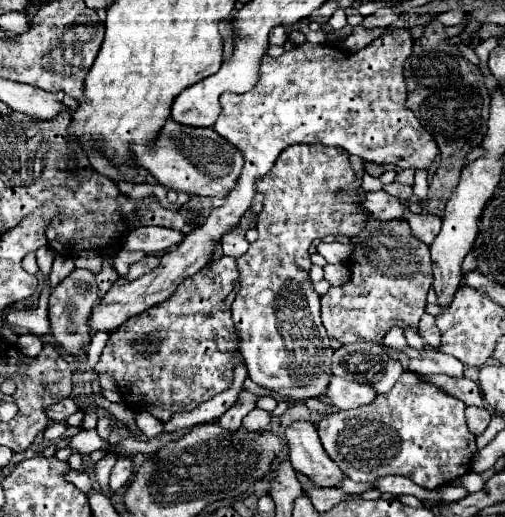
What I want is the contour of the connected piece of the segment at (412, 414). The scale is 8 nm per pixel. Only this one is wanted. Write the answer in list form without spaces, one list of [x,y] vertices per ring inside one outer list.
[[[405,371],[395,387],[371,405],[325,415],[317,433],[327,455],[353,481],[403,475],[425,489],[437,489],[465,475],[477,451],[475,435],[467,429],[463,411],[465,403],[461,399]]]

